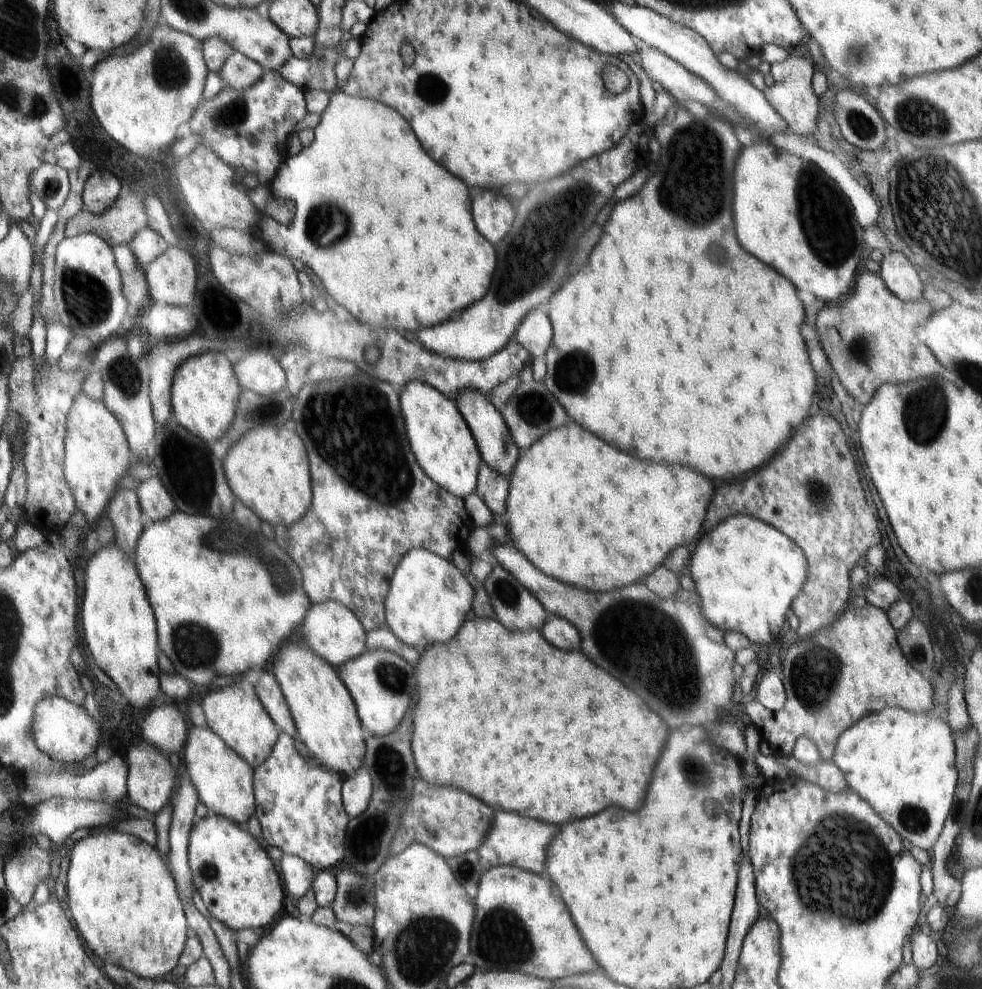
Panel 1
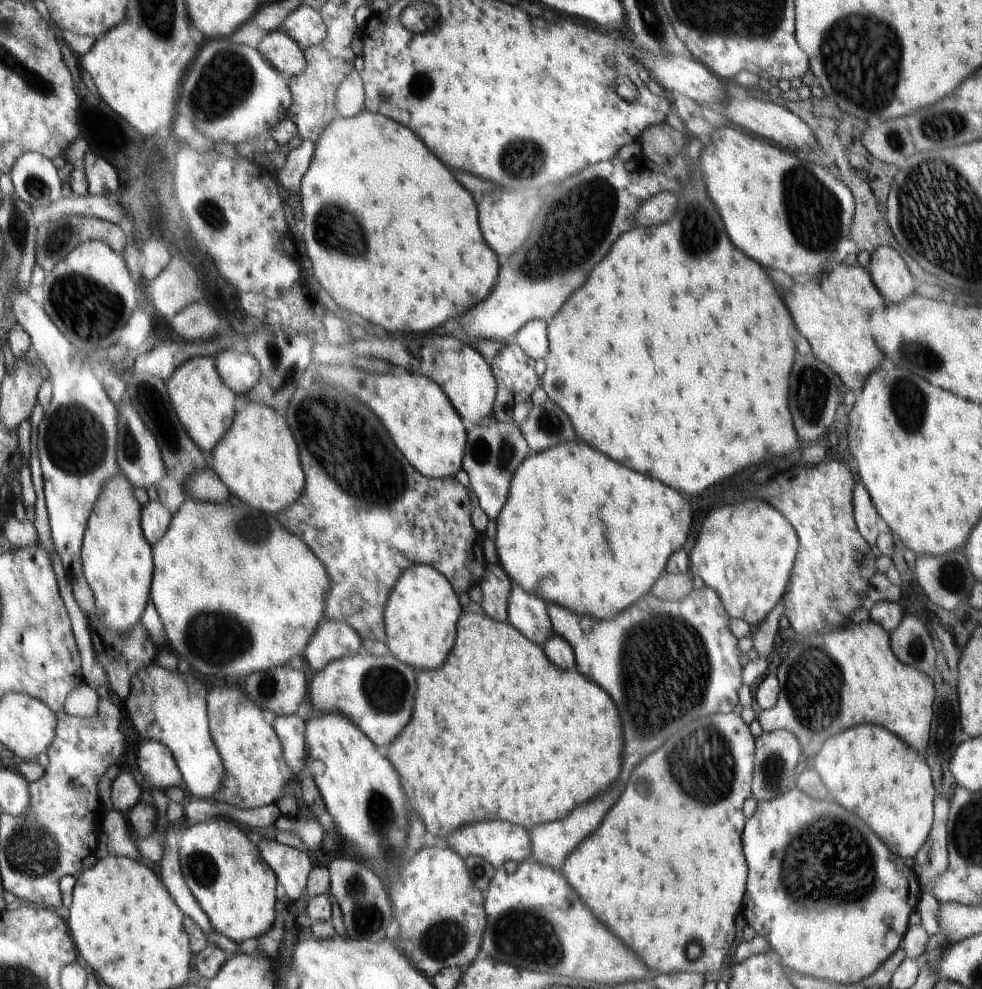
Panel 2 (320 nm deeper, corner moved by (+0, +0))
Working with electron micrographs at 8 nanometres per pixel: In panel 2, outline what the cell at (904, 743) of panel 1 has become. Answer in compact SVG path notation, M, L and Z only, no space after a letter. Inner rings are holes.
M863 724L830 736L810 759L810 767L822 779L831 799L862 818L896 856L904 861L915 858L928 838L936 798L930 767L916 749L882 725Z

